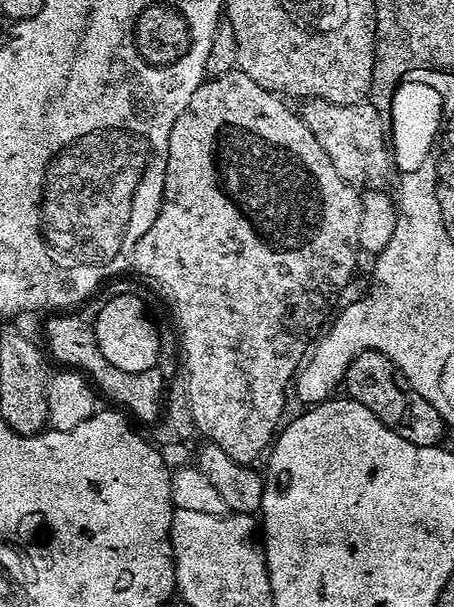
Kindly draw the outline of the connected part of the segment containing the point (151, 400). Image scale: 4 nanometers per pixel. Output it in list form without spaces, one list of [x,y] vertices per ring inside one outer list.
[[[90,305],[79,306],[69,313],[54,313],[49,316],[51,319],[46,323],[47,344],[45,343],[49,358],[53,362],[55,359],[56,362],[62,363],[58,365],[63,368],[77,369],[85,375],[101,394],[103,391],[114,402],[111,404],[115,408],[129,413],[135,420],[137,420],[136,418],[143,419],[147,425],[157,423],[164,406],[164,392],[168,387],[161,370],[128,373],[124,369],[116,369],[116,365],[112,365],[112,361],[108,361],[108,357],[104,357],[104,353],[100,353],[100,345],[96,345],[96,333],[94,332],[96,311],[93,306],[91,308],[86,306]]]

